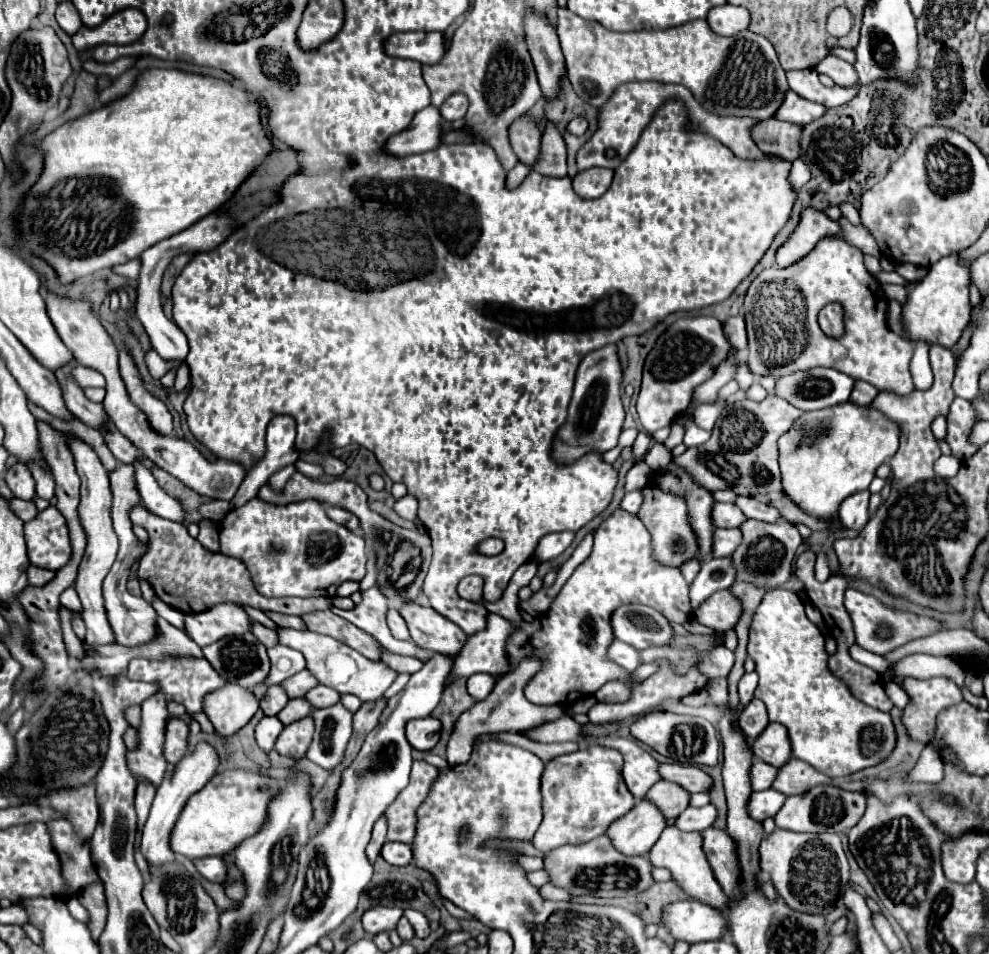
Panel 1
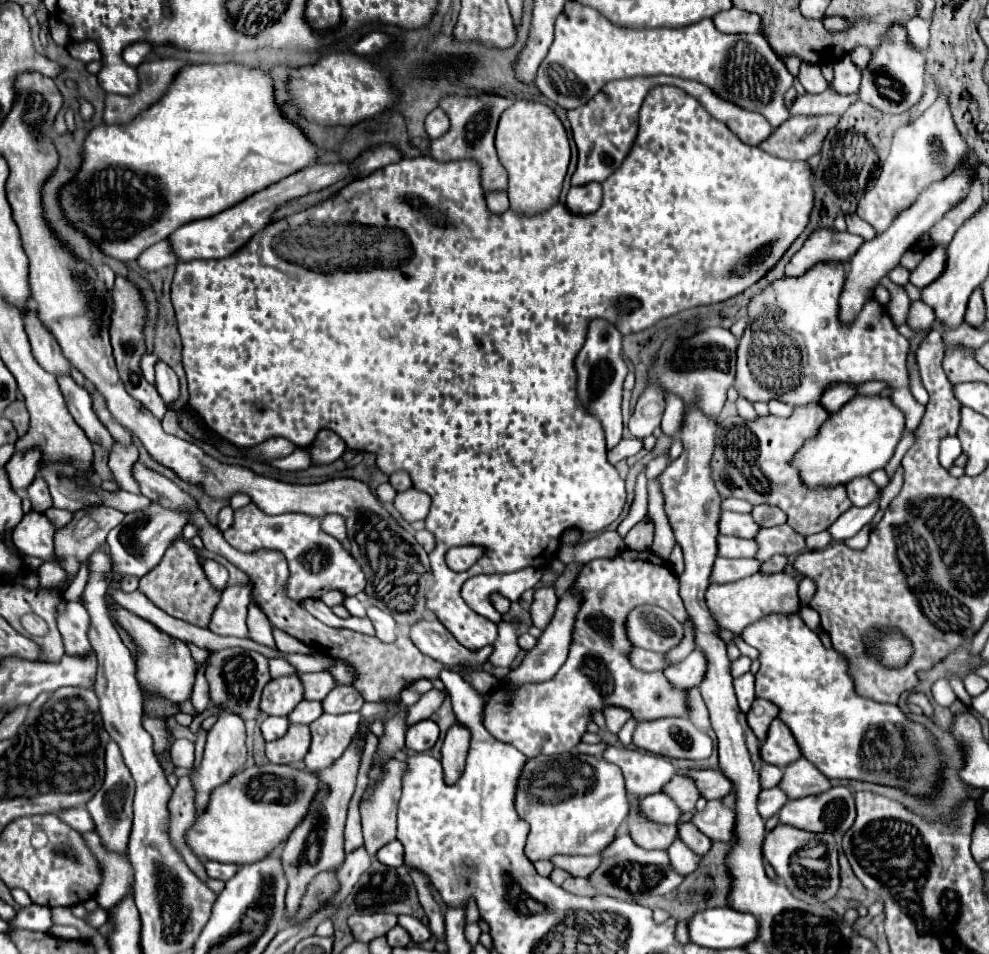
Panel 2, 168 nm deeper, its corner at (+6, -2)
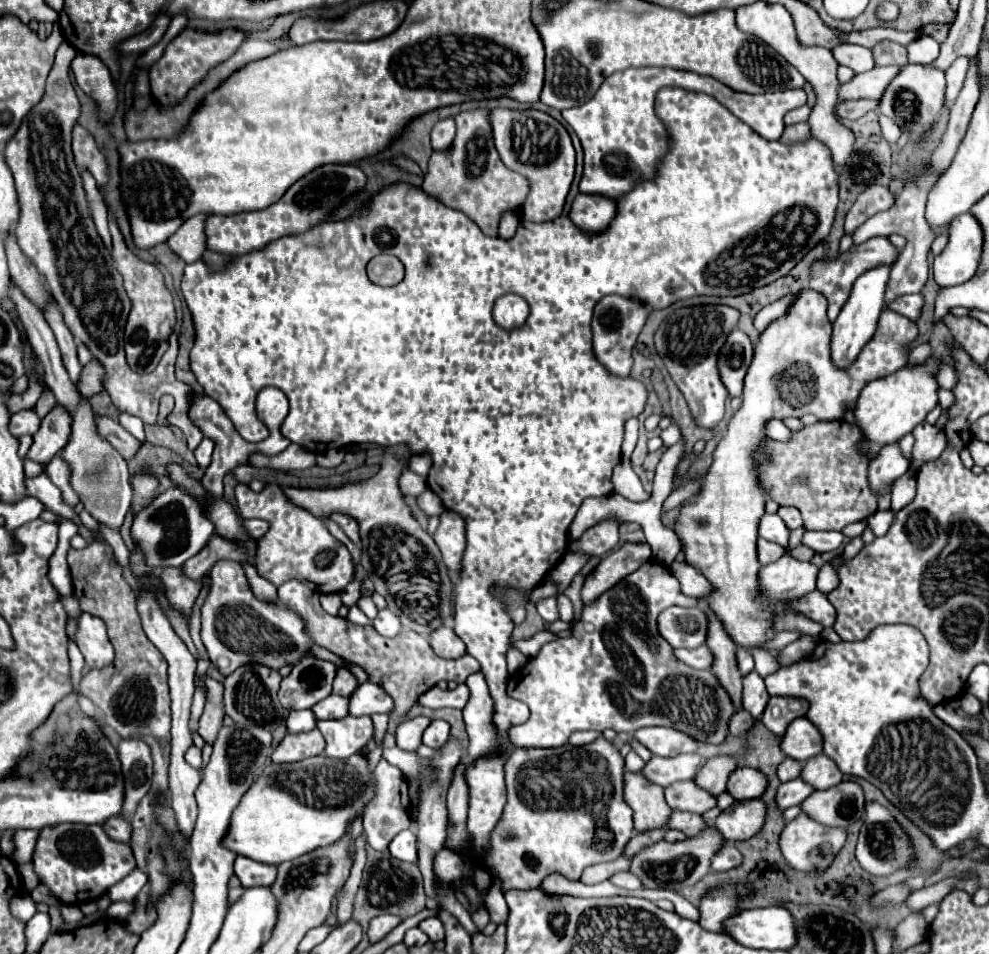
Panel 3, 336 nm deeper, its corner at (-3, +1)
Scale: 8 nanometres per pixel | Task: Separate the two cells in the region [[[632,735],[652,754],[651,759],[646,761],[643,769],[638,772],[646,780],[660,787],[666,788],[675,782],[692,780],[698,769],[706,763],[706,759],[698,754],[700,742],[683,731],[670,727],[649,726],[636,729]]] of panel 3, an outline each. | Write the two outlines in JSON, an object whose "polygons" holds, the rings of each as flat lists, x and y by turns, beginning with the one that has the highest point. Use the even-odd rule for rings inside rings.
{"polygons":[[[649,726,632,733,652,756,673,757,699,751,700,742,675,728]],[[698,752,673,757,654,755,638,772,646,780,666,788,675,782,692,780,705,763,706,759]]]}

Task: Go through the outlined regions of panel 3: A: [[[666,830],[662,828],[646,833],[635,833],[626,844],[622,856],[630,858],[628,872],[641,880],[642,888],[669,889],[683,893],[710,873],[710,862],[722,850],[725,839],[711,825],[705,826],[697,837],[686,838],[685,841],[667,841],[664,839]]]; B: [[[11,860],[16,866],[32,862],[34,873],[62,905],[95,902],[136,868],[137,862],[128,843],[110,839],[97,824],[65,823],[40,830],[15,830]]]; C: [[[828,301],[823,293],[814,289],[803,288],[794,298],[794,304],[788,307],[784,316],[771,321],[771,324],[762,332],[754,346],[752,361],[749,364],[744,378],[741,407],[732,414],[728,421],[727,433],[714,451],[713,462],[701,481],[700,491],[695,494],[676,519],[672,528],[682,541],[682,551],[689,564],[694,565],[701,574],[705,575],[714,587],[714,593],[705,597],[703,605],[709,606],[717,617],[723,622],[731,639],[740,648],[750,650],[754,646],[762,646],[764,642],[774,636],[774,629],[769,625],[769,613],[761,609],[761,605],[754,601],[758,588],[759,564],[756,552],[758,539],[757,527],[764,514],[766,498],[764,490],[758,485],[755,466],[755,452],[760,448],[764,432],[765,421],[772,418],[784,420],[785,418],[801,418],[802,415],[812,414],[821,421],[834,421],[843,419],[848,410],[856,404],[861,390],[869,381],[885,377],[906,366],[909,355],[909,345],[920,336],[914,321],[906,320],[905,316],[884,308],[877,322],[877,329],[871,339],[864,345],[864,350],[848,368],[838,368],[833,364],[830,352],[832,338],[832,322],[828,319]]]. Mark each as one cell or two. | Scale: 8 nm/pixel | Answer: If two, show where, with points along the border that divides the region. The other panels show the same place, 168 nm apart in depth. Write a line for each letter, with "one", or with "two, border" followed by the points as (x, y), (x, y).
A: two, border (663, 838), (642, 847), (631, 858)
B: two, border (38, 830), (31, 855), (32, 861)
C: one

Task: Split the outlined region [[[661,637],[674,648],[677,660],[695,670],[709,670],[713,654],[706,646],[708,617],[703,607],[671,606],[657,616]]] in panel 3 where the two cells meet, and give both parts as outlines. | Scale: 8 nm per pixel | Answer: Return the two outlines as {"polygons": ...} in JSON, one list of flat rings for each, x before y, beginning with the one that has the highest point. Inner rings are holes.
{"polygons":[[[671,606,657,616,657,629,671,647,694,649,706,644,708,617,701,606]],[[706,644,694,649,674,648,677,660,695,670,709,670,713,662,713,654]]]}

